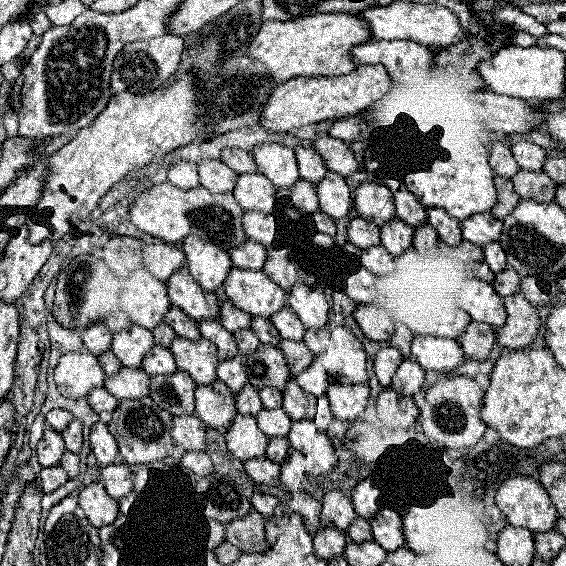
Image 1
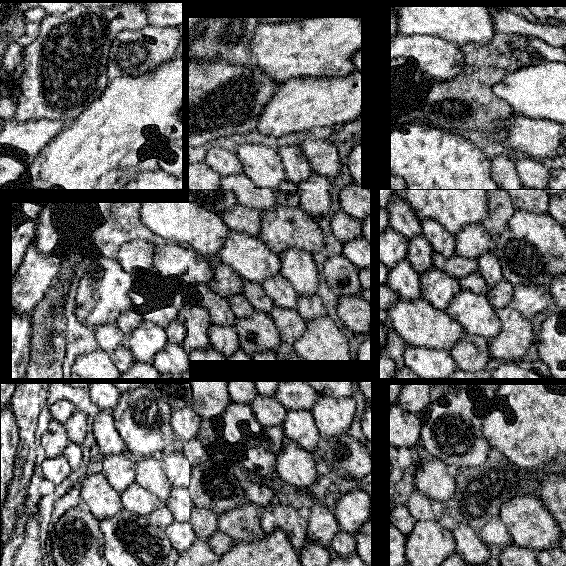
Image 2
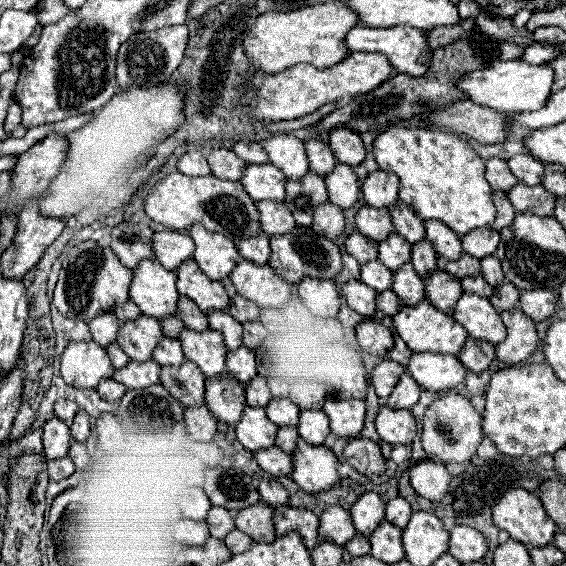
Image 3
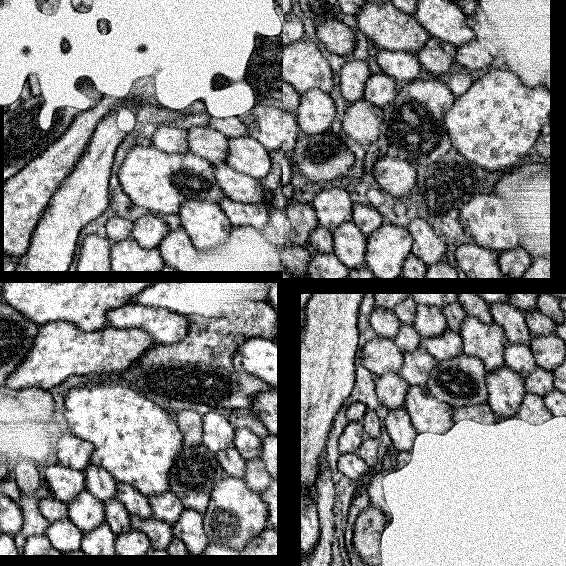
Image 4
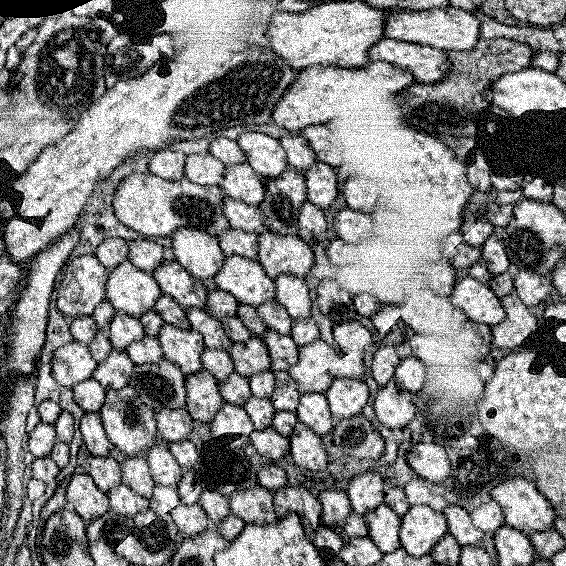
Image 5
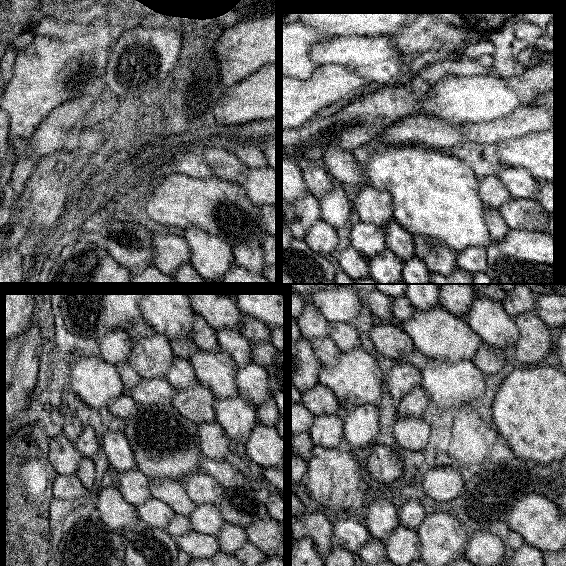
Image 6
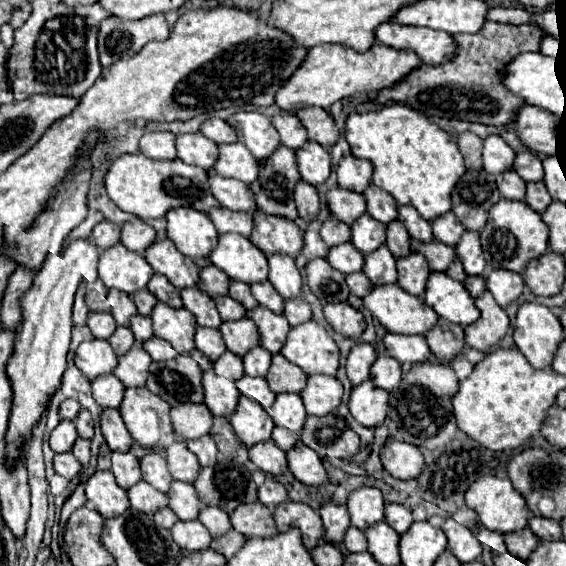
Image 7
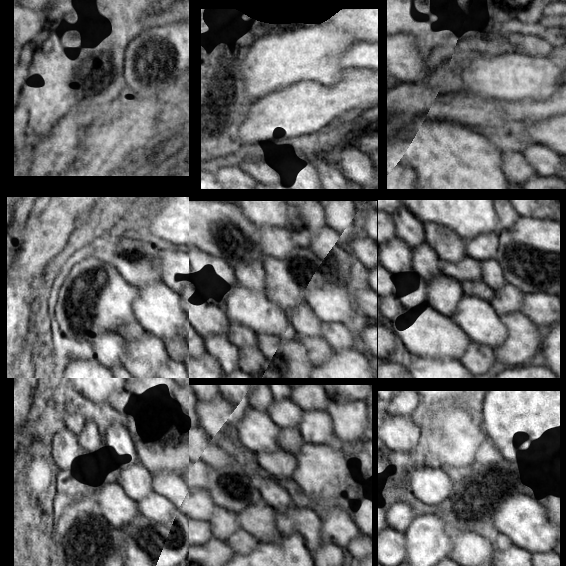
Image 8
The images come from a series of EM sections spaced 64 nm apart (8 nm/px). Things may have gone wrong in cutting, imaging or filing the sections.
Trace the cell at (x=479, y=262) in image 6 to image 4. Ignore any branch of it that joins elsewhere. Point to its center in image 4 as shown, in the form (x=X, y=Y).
(x=168, y=508)

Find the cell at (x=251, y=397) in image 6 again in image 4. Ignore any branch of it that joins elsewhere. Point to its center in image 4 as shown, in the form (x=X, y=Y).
(x=519, y=357)

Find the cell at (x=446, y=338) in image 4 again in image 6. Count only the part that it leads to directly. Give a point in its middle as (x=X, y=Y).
(x=182, y=376)

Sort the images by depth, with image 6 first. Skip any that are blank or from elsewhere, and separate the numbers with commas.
6, 8, 3, 1, 2, 5, 7, 4

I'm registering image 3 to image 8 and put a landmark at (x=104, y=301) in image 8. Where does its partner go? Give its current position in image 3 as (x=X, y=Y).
(x=103, y=284)

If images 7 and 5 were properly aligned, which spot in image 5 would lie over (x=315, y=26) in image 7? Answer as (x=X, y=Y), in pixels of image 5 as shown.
(x=319, y=43)

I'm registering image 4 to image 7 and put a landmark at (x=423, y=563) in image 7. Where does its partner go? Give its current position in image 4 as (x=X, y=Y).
(x=393, y=267)

